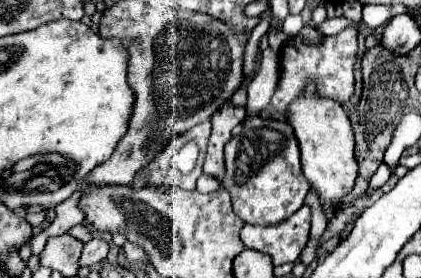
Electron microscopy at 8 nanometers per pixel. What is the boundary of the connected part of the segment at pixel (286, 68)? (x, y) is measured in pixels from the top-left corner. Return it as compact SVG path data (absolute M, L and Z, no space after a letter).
M349 26L343 32L335 34L335 36L327 36L323 38L321 46L309 46L305 44L299 36L293 38L283 50L281 50L281 72L279 72L279 84L277 90L273 94L271 106L281 112L287 114L287 106L291 100L295 100L299 96L299 92L303 92L305 84L309 80L313 80L319 88L319 94L333 98L337 102L347 102L351 92L353 92L353 64L355 64L355 56L357 56L357 28Z

